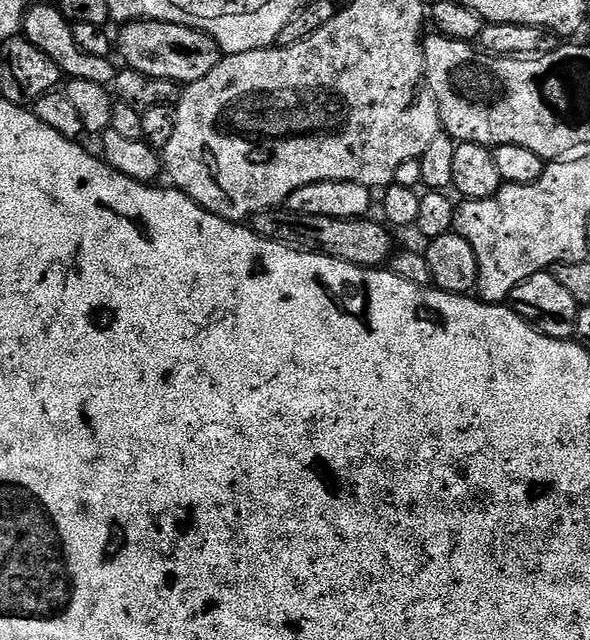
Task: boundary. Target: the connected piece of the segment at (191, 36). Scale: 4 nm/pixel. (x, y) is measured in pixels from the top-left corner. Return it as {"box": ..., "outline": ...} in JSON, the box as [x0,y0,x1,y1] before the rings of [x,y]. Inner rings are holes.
{"box":[114,20,222,86],"outline":[[[130,20],[123,25],[124,28],[114,40],[114,48],[124,59],[124,68],[133,68],[138,74],[146,74],[150,78],[166,78],[172,80],[177,86],[187,86],[206,78],[214,66],[222,58],[222,53],[214,38],[210,38],[204,32],[199,32],[195,26],[188,24],[176,24],[174,22],[158,22],[157,20]]]}

